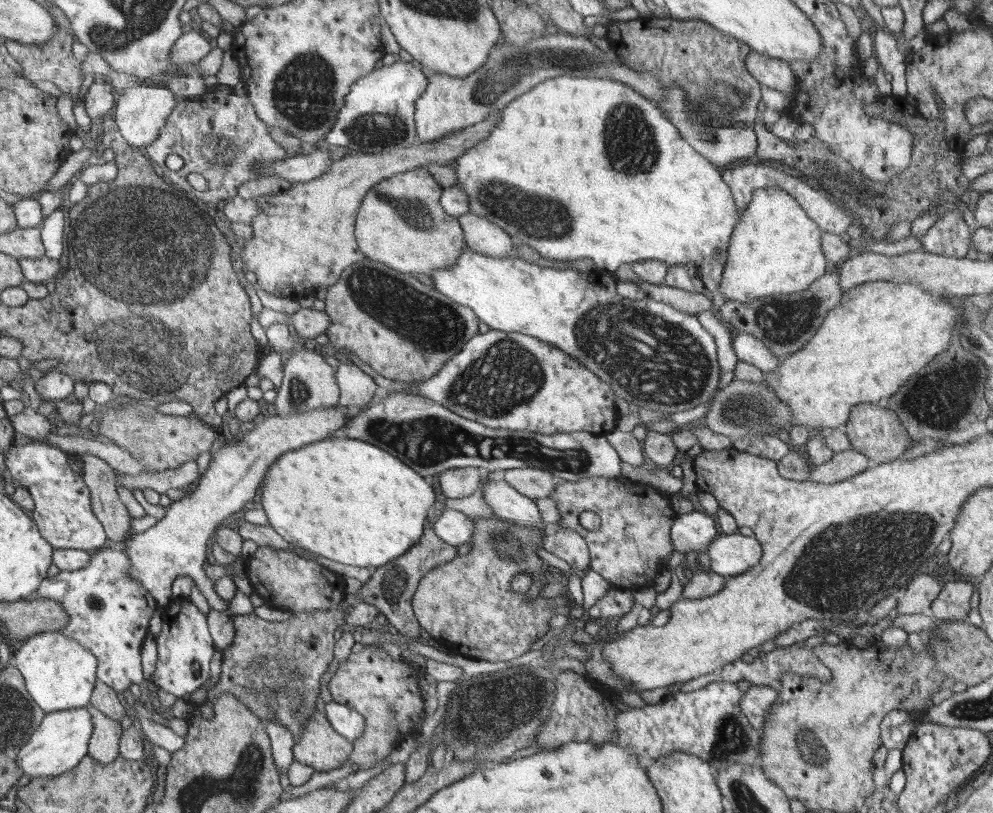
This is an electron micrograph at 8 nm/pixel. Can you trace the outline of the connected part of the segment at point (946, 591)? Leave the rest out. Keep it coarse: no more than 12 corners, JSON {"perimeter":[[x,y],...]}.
{"perimeter":[[959,577],[931,604],[938,623],[968,620],[974,586]]}

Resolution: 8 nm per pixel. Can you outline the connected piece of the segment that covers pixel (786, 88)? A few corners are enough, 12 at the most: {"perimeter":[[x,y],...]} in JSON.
{"perimeter":[[756,51],[747,56],[749,72],[768,88],[793,92],[789,63]]}

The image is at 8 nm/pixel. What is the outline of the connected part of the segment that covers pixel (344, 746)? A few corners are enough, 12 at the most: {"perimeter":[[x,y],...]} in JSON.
{"perimeter":[[323,710],[295,739],[294,758],[317,771],[340,768],[355,746]]}

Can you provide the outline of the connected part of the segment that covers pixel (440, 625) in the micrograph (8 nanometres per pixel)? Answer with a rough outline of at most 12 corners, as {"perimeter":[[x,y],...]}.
{"perimeter":[[472,522],[472,551],[421,578],[425,635],[455,653],[514,661],[566,594],[529,599],[548,575],[539,528]]}

